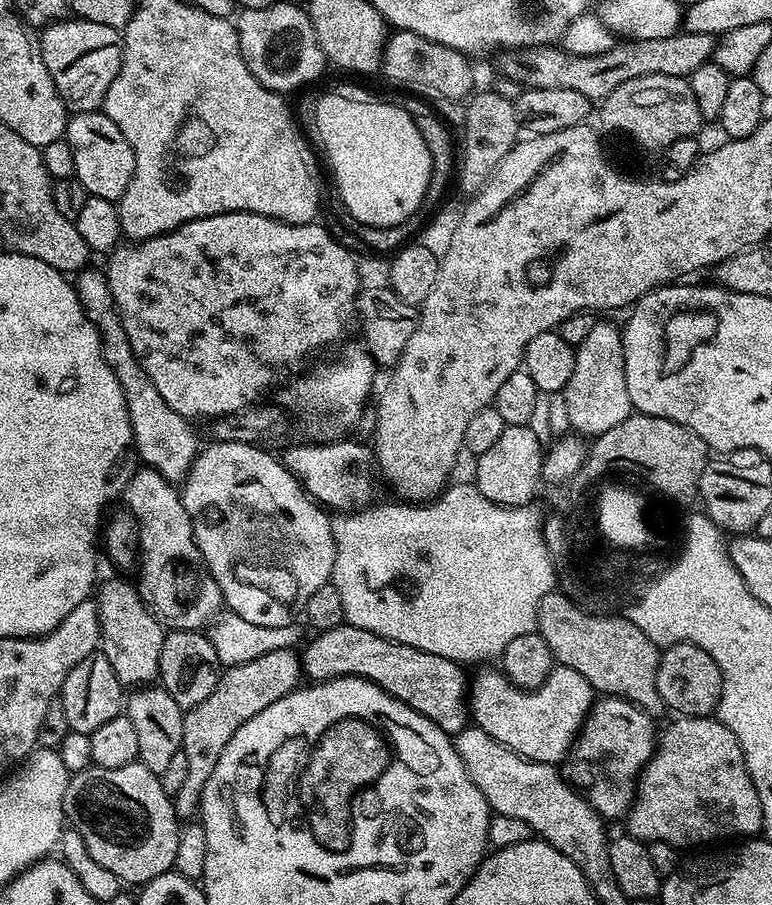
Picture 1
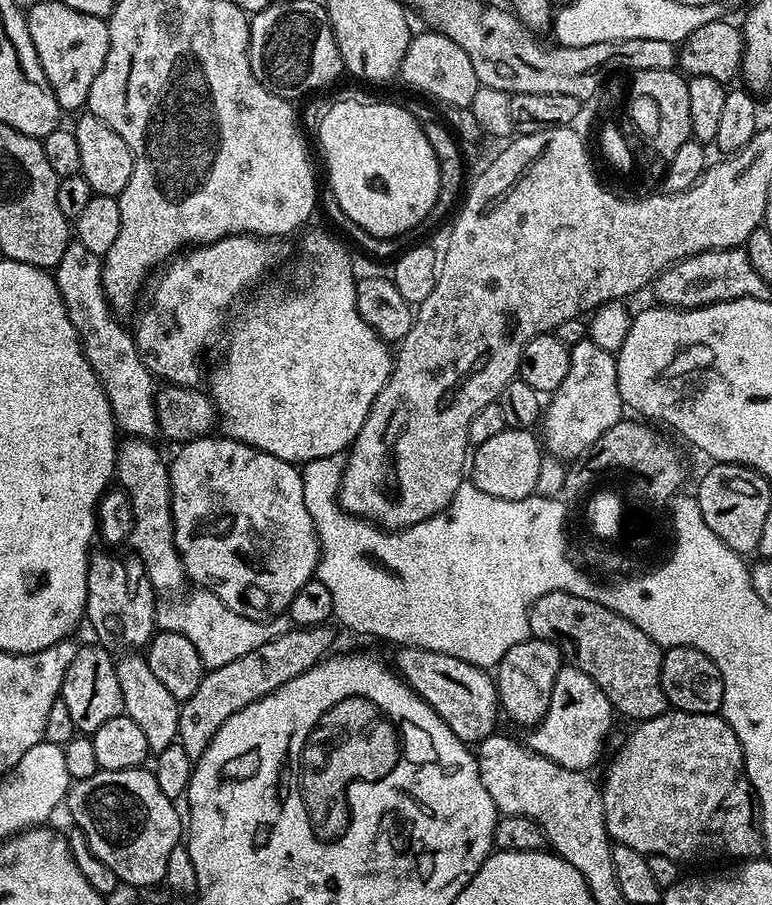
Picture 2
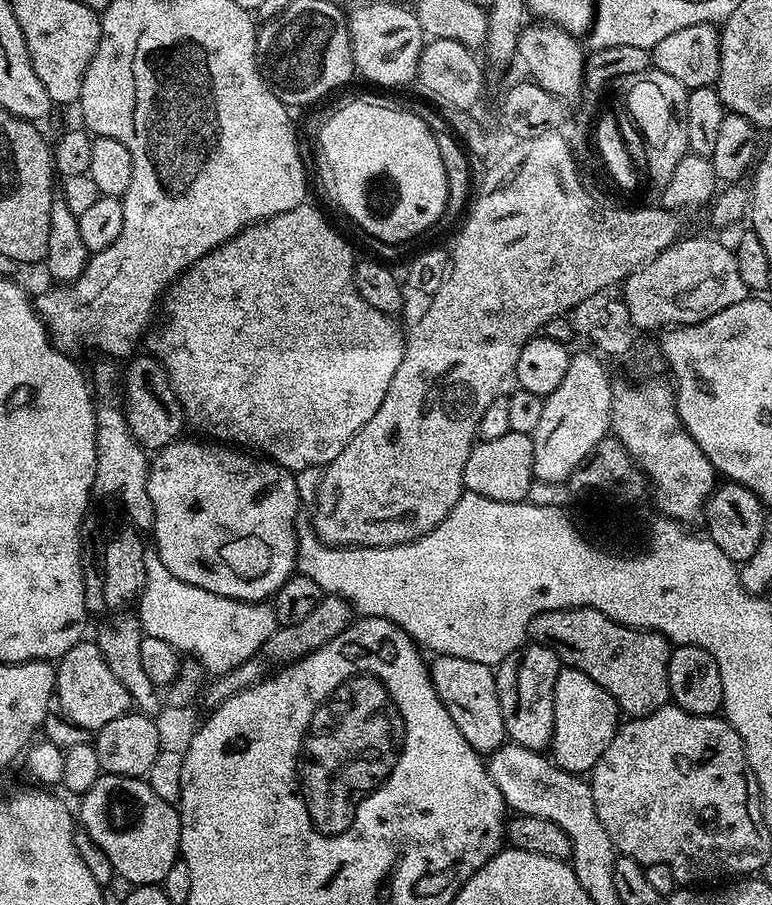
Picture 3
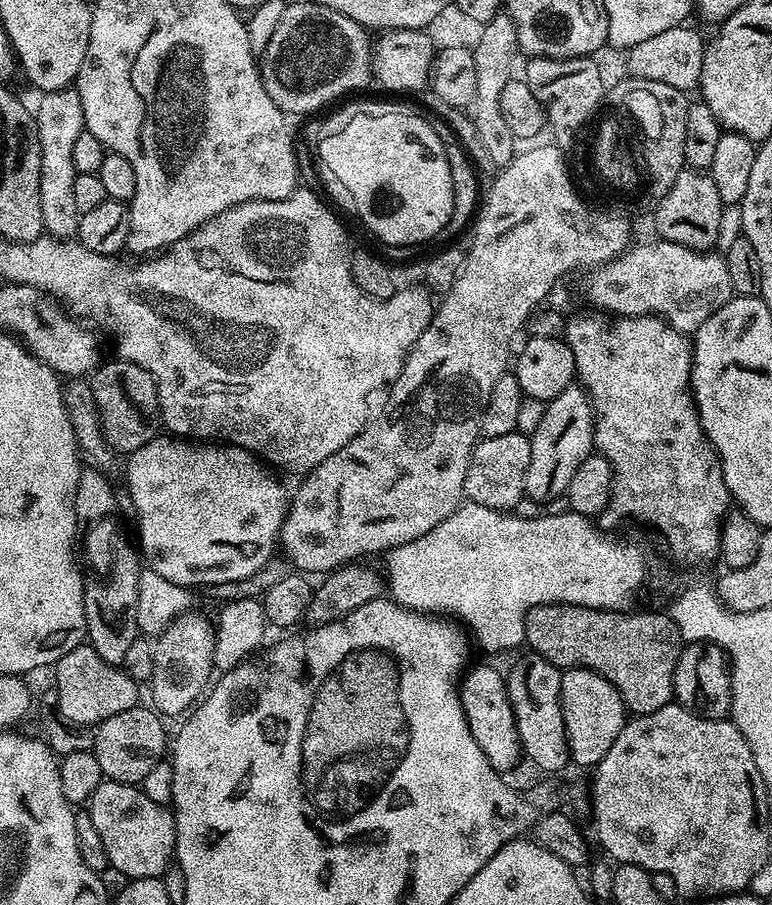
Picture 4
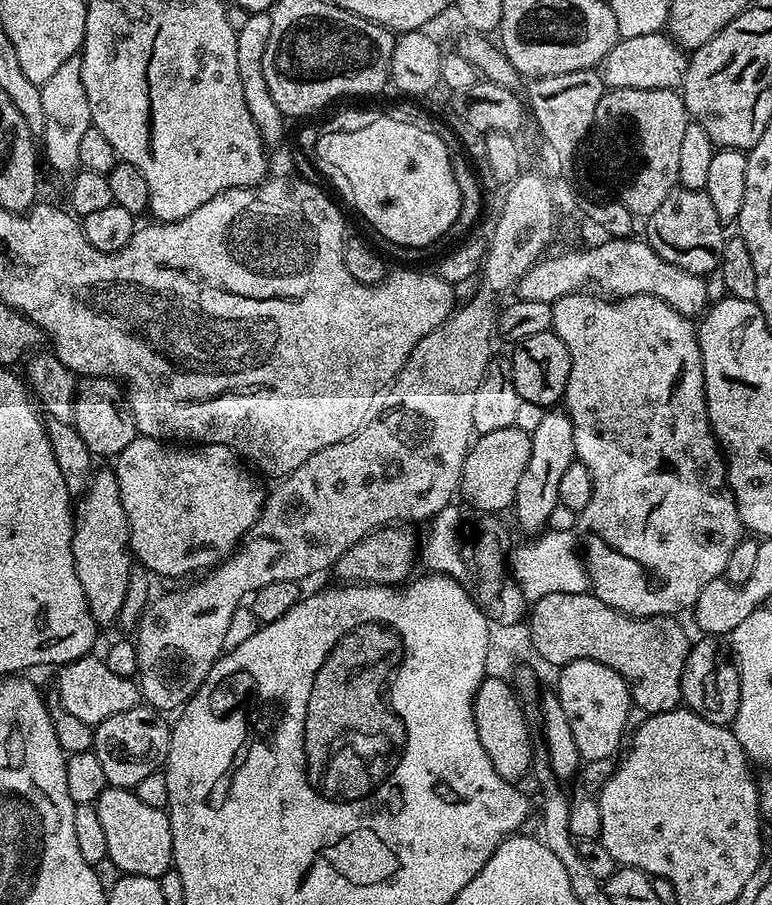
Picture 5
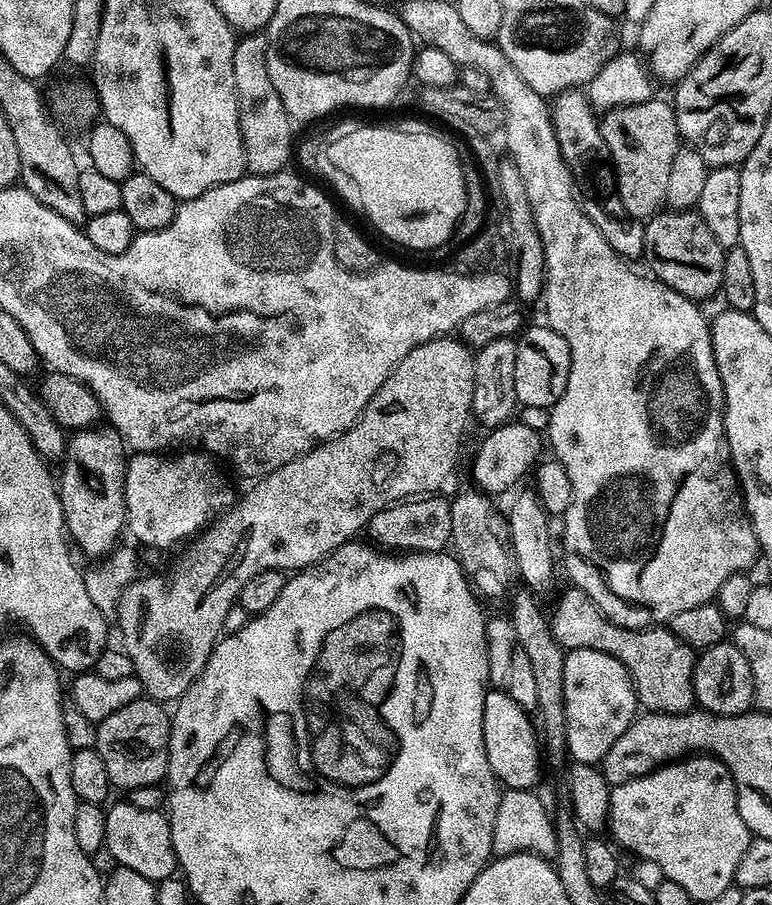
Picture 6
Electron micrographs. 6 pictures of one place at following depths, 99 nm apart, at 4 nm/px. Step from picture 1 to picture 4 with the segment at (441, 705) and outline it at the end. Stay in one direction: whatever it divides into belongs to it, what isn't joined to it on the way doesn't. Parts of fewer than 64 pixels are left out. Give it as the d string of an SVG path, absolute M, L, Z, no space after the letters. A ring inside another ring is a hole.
M480 664L477 668L469 667L463 673L458 685L460 689L460 705L466 714L466 722L470 726L470 734L474 734L474 742L482 754L486 754L486 762L501 774L508 771L522 760L518 726L514 722L514 710L508 697L508 682L503 671L491 668L488 664Z

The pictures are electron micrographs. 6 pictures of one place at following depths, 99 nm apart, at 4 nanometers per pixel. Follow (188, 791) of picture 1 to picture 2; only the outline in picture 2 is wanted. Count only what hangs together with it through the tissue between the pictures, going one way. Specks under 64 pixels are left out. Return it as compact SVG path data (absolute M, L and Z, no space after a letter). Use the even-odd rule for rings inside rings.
M328 626L293 627L291 632L274 637L234 662L205 671L198 690L194 690L194 694L190 694L190 698L180 705L178 743L185 748L189 758L193 762L200 759L200 755L206 750L222 722L230 718L230 714L250 706L250 702L258 702L266 694L276 692L278 686L290 682L290 678L298 678L298 674L306 674L306 670L325 659L330 652L328 647L332 644L330 629Z

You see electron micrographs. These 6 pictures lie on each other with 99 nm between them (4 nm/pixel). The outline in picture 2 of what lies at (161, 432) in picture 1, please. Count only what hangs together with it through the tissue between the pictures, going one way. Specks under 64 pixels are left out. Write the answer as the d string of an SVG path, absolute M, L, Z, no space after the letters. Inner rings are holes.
M69 242L66 254L62 254L62 262L58 262L54 269L66 314L70 322L74 322L74 330L78 330L84 356L106 390L117 429L128 438L152 438L160 431L156 413L158 384L138 354L135 335L120 325L121 317L108 302L102 282L103 273L101 257L90 254L90 250L78 242Z

